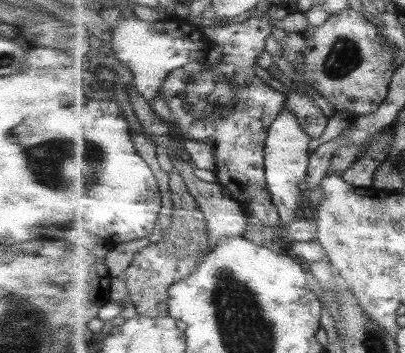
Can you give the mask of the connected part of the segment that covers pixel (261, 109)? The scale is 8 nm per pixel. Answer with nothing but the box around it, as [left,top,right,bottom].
[160,17,286,245]

